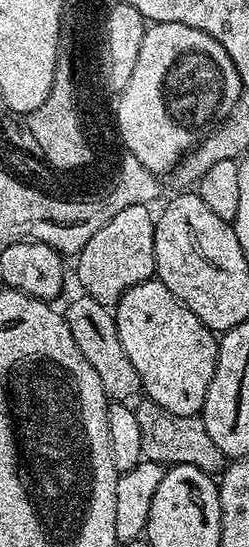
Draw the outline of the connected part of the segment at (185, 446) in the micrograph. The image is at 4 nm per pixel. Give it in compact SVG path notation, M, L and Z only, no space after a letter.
M145 398L137 401L134 413L136 423L140 426L140 450L145 459L163 466L175 464L196 466L211 474L221 473L222 469L226 467L228 458L222 453L220 446L216 446L216 442L212 442L208 430L204 430L201 415L172 414Z

